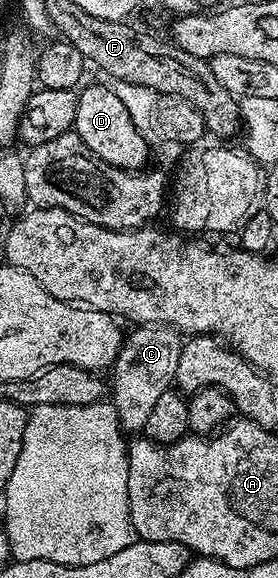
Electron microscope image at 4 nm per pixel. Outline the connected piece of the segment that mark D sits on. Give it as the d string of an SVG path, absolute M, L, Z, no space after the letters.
M96 83L93 87L85 86L76 96L78 111L76 113L75 133L80 140L102 161L118 169L138 171L149 166L148 143L145 132L138 129L131 120L130 113L122 105L121 99L111 86Z

